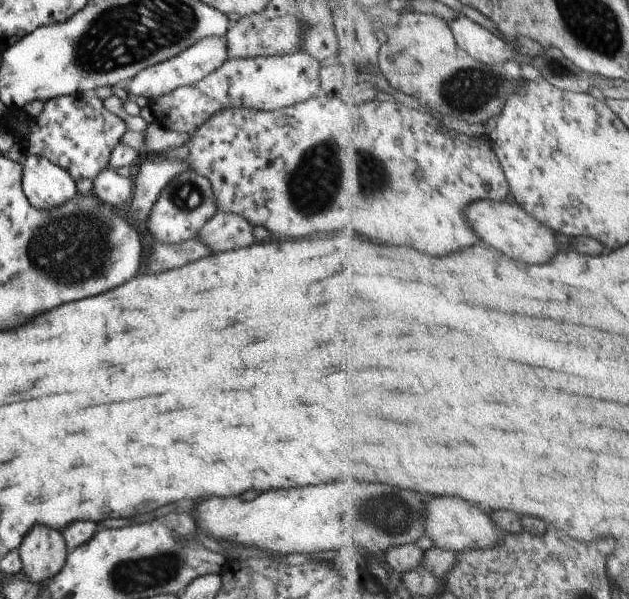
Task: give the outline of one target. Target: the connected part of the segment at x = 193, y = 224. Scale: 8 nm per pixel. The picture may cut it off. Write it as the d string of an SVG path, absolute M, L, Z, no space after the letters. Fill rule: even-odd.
M180 172L157 195L146 220L146 229L152 239L163 244L177 244L192 240L197 231L216 213L210 182L194 172Z

